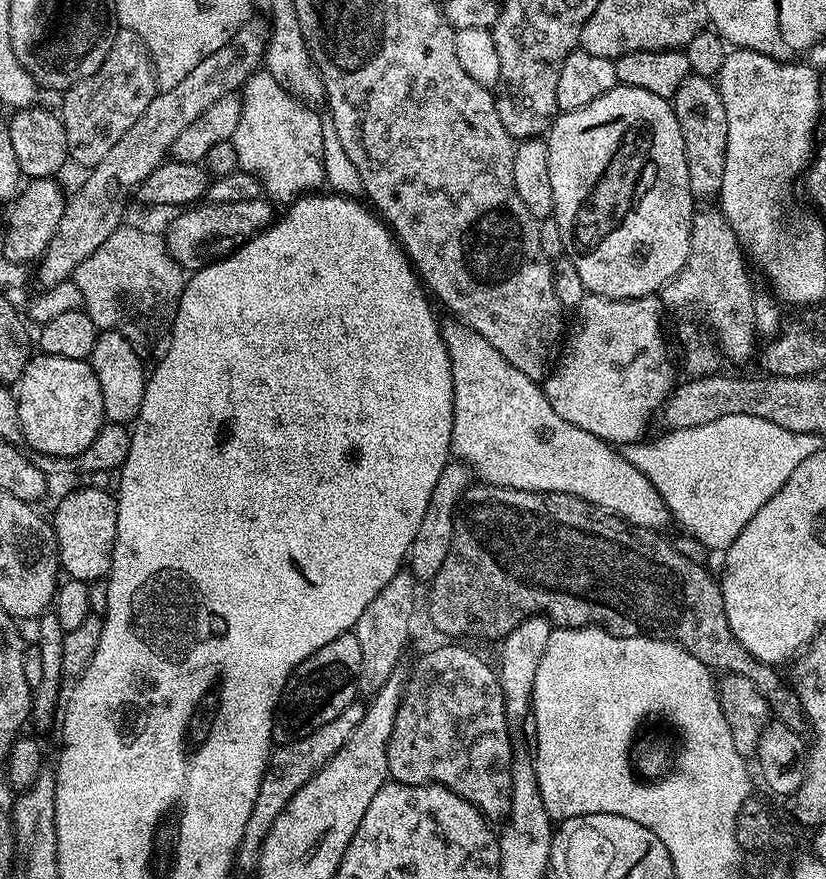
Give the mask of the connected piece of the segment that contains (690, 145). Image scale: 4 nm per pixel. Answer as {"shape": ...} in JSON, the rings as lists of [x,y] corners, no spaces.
{"shape":[[[689,74],[670,103],[682,130],[690,190],[697,201],[711,201],[711,196],[719,197],[722,174],[726,174],[726,106],[722,106],[720,89],[709,77]]]}

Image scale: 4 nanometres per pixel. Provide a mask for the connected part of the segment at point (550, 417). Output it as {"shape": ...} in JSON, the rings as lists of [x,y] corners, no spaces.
{"shape":[[[459,322],[451,323],[452,324],[445,323],[442,331],[444,334],[444,345],[446,346],[448,357],[452,363],[452,377],[454,378],[454,426],[452,427],[452,447],[450,452],[457,461],[467,464],[469,469],[471,469],[483,483],[492,484],[495,488],[513,488],[514,490],[526,490],[527,492],[561,492],[562,494],[570,494],[571,496],[582,498],[587,504],[593,504],[595,508],[603,508],[604,511],[610,512],[613,516],[618,516],[629,525],[638,528],[664,530],[664,527],[670,524],[668,508],[662,502],[658,490],[654,490],[650,478],[646,478],[646,474],[642,474],[642,470],[638,470],[638,466],[634,466],[629,462],[624,456],[623,451],[617,450],[613,445],[609,444],[607,440],[598,438],[593,432],[587,432],[578,426],[574,426],[574,422],[566,422],[566,418],[562,418],[558,414],[558,410],[554,410],[554,406],[550,406],[550,402],[546,398],[543,387],[541,387],[537,381],[526,378],[526,374],[522,374],[522,370],[518,370],[518,366],[510,366],[510,362],[506,362],[506,358],[502,358],[502,354],[498,354],[498,350],[494,350],[494,346],[490,346],[490,342],[486,342],[486,338],[482,338],[482,334],[470,330],[465,324]]]}

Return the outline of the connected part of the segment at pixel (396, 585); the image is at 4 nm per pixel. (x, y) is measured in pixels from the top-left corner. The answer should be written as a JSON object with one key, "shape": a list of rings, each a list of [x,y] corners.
{"shape":[[[402,570],[382,586],[378,598],[362,610],[362,618],[358,618],[354,634],[358,638],[358,647],[362,649],[362,670],[358,670],[359,695],[371,698],[382,686],[386,686],[386,678],[401,663],[400,655],[408,644],[408,631],[412,628],[412,615],[416,612],[416,587],[418,581],[411,571]]]}

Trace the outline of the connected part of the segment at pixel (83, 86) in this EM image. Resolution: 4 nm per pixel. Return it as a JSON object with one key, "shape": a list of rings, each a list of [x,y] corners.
{"shape":[[[120,28],[102,66],[98,66],[94,74],[82,78],[73,88],[63,93],[64,105],[58,108],[58,115],[64,121],[71,163],[93,166],[102,162],[102,158],[117,145],[122,134],[145,113],[146,106],[150,105],[157,93],[156,69],[152,66],[152,53],[149,52],[146,42],[142,42],[142,38],[138,38],[138,34],[134,34],[129,28]]]}

